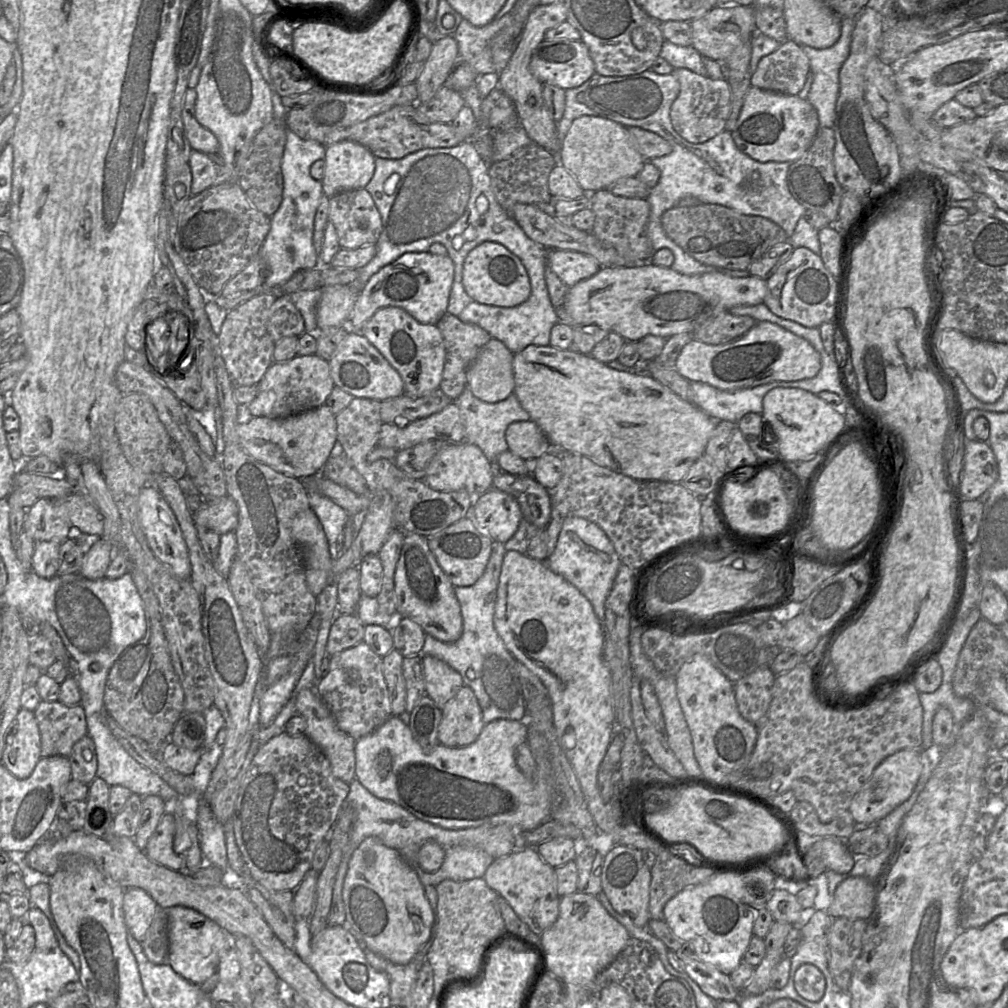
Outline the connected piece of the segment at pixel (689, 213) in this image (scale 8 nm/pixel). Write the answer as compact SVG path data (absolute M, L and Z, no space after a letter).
M718 204L675 206L661 216L665 234L696 261L730 270L748 270L770 248L787 242L785 231L774 222L760 217L740 214Z

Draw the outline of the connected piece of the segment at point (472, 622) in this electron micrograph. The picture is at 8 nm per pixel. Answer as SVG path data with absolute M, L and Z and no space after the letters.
M492 541L492 552L482 576L471 586L455 587L455 596L461 607L463 632L453 643L439 641L426 634L420 654L440 659L456 670L464 685L474 692L482 711L482 720L488 724L497 719L524 721L526 714L522 686L516 671L516 660L506 649L494 628L494 611L501 567L506 550Z

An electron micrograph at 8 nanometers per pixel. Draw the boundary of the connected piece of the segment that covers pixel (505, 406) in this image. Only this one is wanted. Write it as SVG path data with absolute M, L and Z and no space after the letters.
M466 387L461 395L453 400L463 417L466 434L465 442L478 446L490 462L496 461L499 454L508 450L505 432L508 426L514 422L528 421L530 416L525 411L517 396L511 394L505 400L497 403L487 403L476 398L471 390Z

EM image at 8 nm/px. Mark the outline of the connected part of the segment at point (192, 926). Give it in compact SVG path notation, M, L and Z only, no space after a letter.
M174 906L165 910L169 937L167 963L186 980L201 985L216 973L222 954L232 946L232 936L194 909Z

